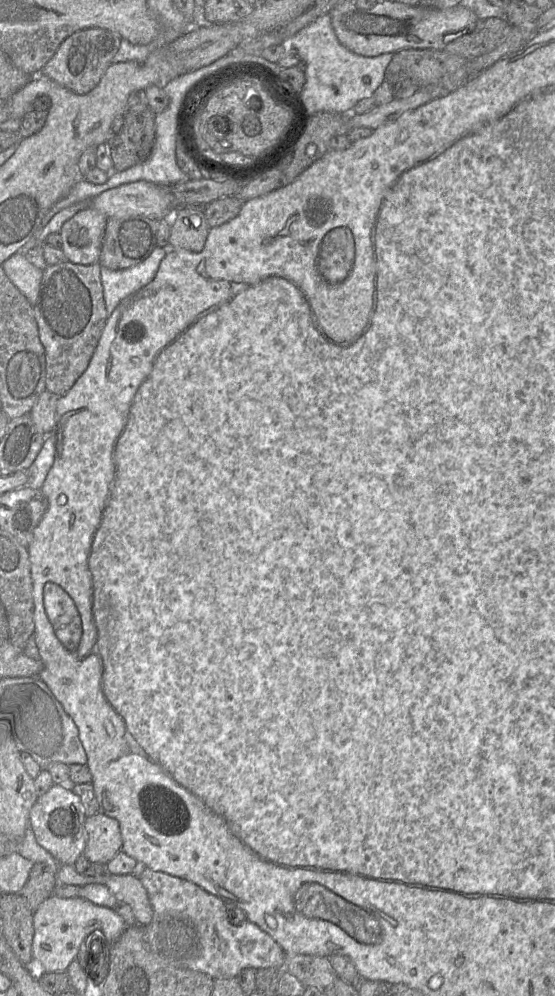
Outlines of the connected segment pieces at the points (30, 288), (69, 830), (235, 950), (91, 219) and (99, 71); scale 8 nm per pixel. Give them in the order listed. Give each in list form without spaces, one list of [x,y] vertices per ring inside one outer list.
[[[13,254],[1,265],[10,281],[34,305],[39,297],[43,270],[31,264],[23,255]]]
[[[54,784],[46,793],[38,797],[31,807],[29,827],[33,830],[37,843],[47,850],[59,864],[74,865],[77,859],[83,855],[86,846],[85,818],[80,797],[72,792],[70,786]]]
[[[139,867],[134,873],[146,889],[153,908],[151,922],[143,927],[144,942],[149,949],[177,967],[199,971],[214,979],[238,977],[246,969],[284,969],[287,954],[281,946],[257,924],[247,920],[235,925],[229,921],[226,904],[198,885],[164,872]]]
[[[91,207],[67,220],[59,232],[67,260],[78,265],[98,263],[106,223],[106,216]]]
[[[86,28],[68,36],[41,70],[41,74],[78,95],[84,95],[100,82],[117,53],[121,37],[103,28]]]

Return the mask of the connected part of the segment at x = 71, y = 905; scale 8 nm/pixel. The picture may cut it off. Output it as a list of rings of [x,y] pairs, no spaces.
[[[51,895],[33,912],[33,927],[34,968],[42,972],[66,972],[69,964],[76,959],[82,942],[93,931],[101,931],[111,945],[129,926],[121,916],[107,907],[80,897],[60,898]]]

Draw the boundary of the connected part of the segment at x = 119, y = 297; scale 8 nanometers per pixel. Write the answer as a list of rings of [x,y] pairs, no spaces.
[[[155,247],[144,261],[125,270],[111,270],[101,266],[101,282],[108,317],[122,300],[155,278],[166,252],[167,248]]]

